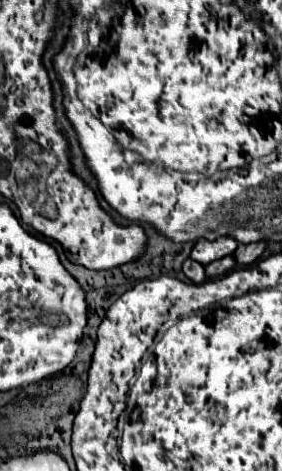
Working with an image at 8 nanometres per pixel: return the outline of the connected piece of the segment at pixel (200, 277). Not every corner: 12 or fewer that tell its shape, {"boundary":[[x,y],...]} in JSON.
{"boundary":[[183,262],[183,274],[195,284],[205,282],[199,262]]}

